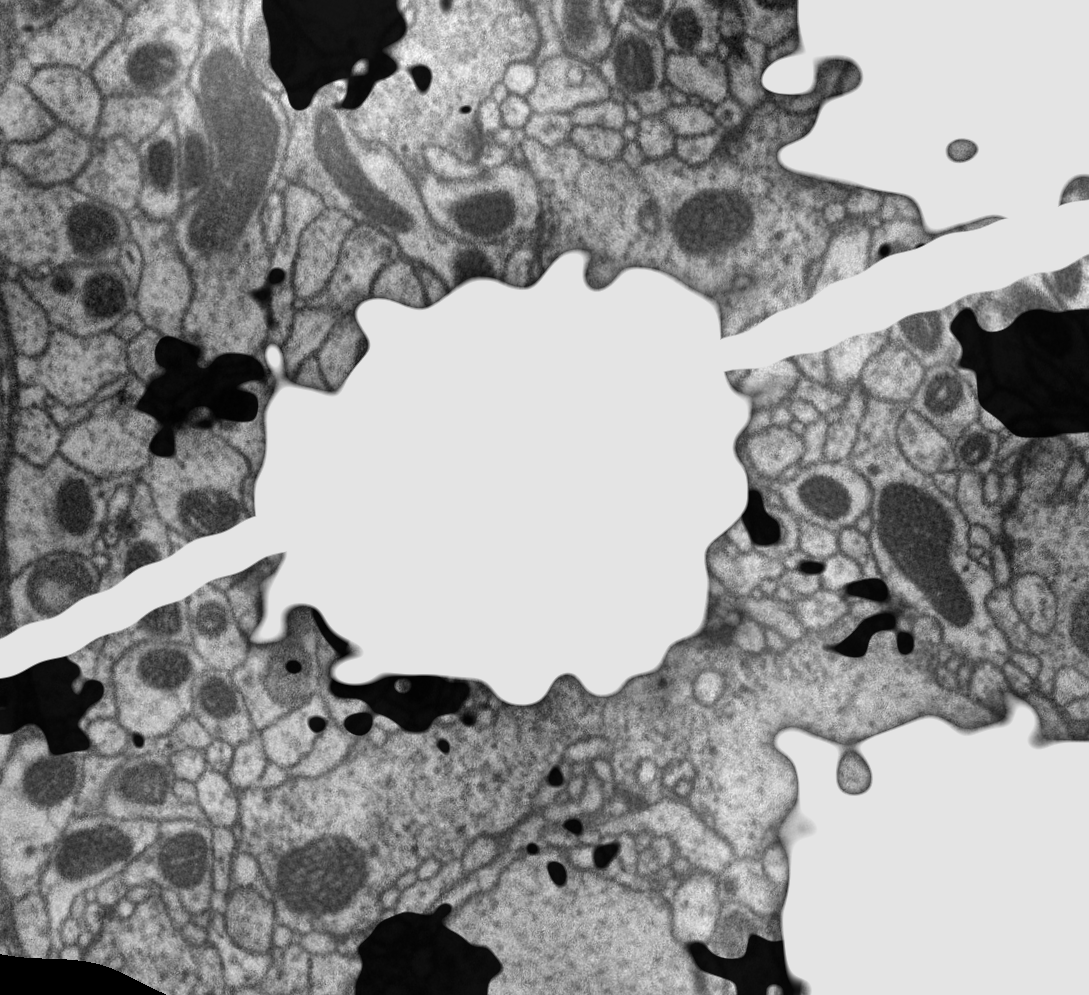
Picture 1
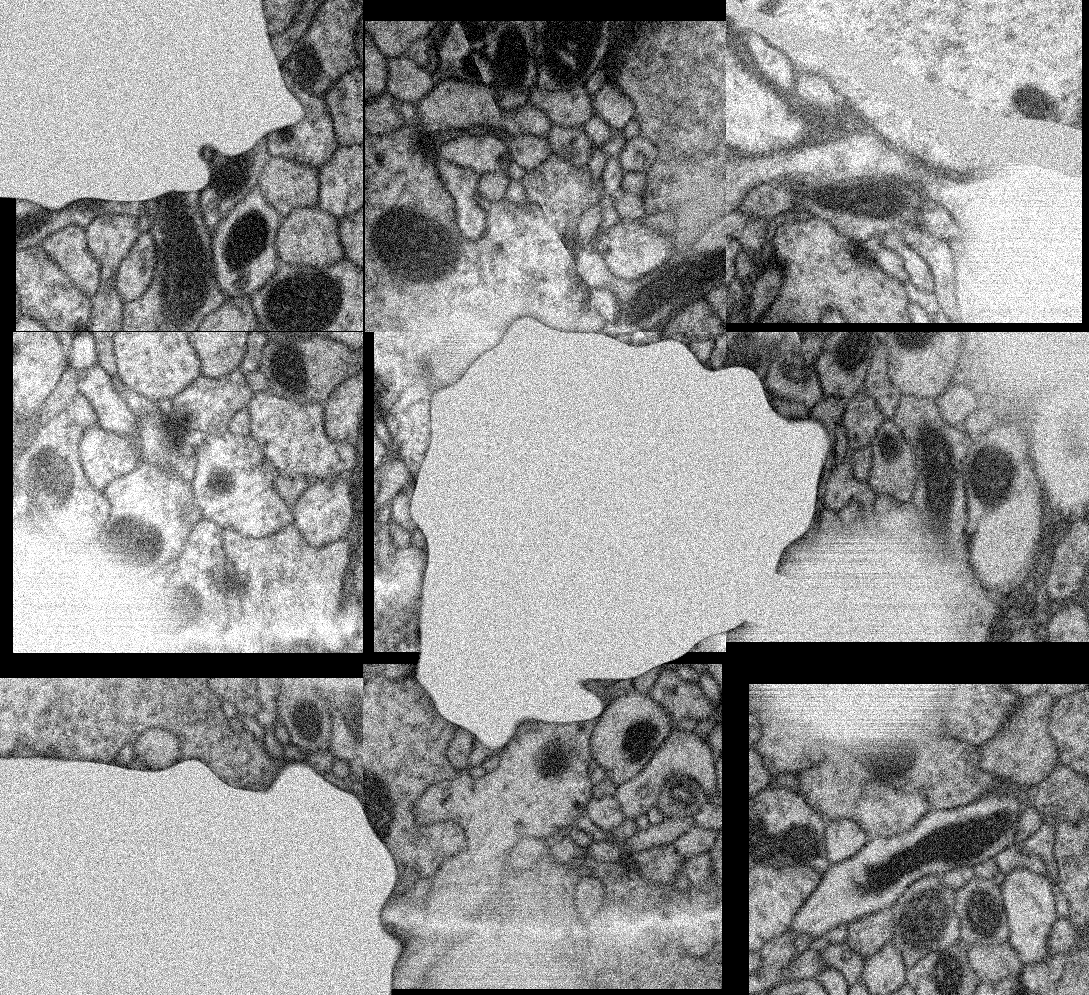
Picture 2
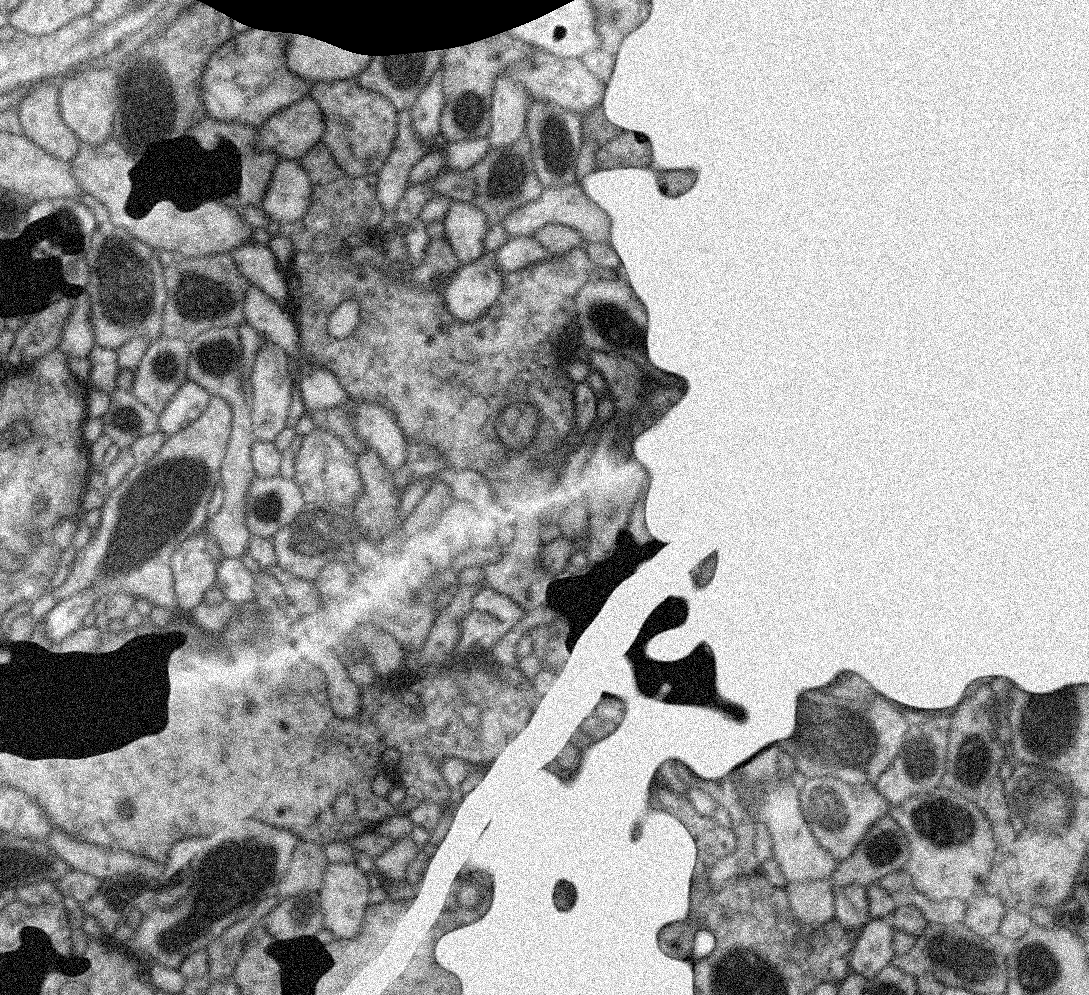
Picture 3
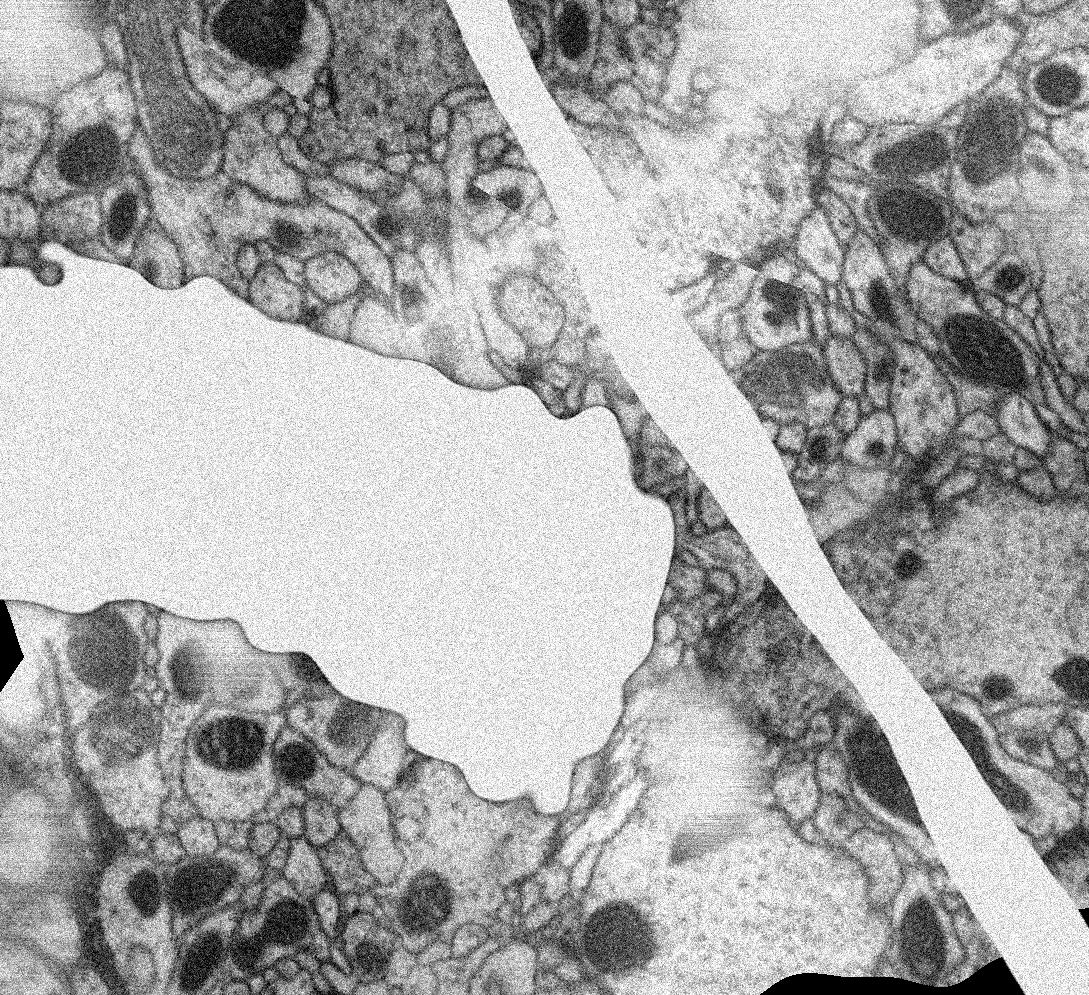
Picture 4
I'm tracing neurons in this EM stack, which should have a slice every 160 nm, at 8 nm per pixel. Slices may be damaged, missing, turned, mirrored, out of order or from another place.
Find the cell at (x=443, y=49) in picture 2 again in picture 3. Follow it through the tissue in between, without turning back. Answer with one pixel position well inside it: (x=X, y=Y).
(x=480, y=53)

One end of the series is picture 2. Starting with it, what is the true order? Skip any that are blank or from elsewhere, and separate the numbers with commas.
2, 1, 3, 4

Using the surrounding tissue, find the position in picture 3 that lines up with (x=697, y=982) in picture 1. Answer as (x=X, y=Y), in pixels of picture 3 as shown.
(x=326, y=986)

